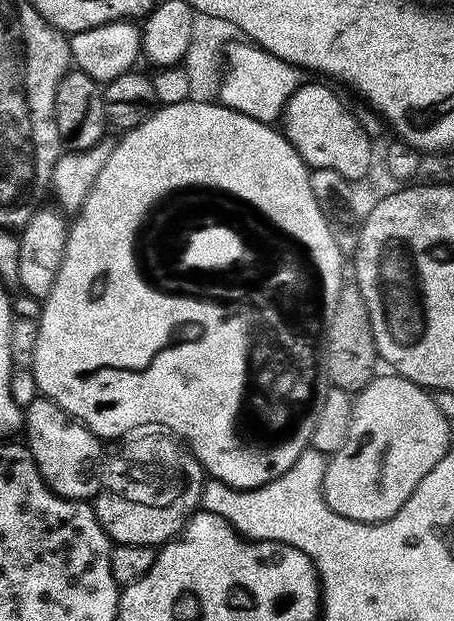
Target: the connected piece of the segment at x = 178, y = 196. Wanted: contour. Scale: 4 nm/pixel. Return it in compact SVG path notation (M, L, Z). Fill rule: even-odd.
M187 101L161 106L153 111L151 117L146 121L142 121L142 125L133 127L131 131L123 132L124 140L113 146L102 173L98 173L98 181L94 181L86 201L80 206L79 212L75 216L76 224L74 222L71 224L62 265L58 269L58 277L54 281L54 289L50 289L47 299L43 300L41 306L44 308L40 311L40 328L36 331L36 352L33 353L32 364L30 364L32 376L36 378L37 392L45 399L54 400L58 406L66 409L66 413L70 413L81 423L93 428L97 435L111 437L116 431L124 431L124 427L131 423L148 423L149 417L155 421L157 428L161 427L163 423L171 424L172 428L176 428L176 437L181 440L185 439L192 446L197 461L208 470L207 474L213 479L235 487L238 491L249 491L251 487L261 487L282 477L282 473L286 473L286 469L290 469L290 465L294 465L294 461L298 461L298 457L312 442L314 424L318 422L319 410L322 409L330 386L328 371L325 368L326 341L329 339L330 320L334 315L334 305L338 305L338 293L342 286L340 274L344 271L345 263L338 246L331 237L331 231L319 209L318 201L314 199L314 194L310 191L309 166L304 163L302 157L285 139L285 136L277 128L276 132L274 128L276 127L264 123L262 120L244 116L219 101L213 101L213 103Z

